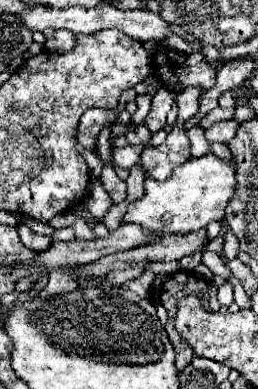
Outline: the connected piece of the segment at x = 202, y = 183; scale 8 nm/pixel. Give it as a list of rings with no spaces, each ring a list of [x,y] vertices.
[[[214,154],[202,158],[190,158],[182,166],[174,170],[174,174],[160,182],[154,178],[144,180],[144,196],[134,200],[126,214],[122,216],[122,224],[138,224],[146,232],[154,234],[188,234],[208,226],[214,220],[224,218],[224,208],[234,196],[234,164],[222,162]]]

